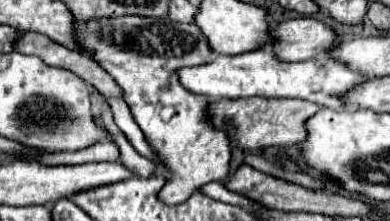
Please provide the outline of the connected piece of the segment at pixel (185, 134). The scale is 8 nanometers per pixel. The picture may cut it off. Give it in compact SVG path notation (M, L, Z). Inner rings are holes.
M116 17L98 19L98 29L92 29L90 23L78 21L76 35L82 47L94 51L92 59L98 61L124 89L124 99L138 127L164 159L170 177L158 193L160 201L166 205L178 205L204 183L226 179L232 157L230 135L210 123L210 117L206 115L206 107L210 107L208 99L202 99L202 95L190 95L190 91L178 83L178 67L194 67L216 57L214 51L210 51L210 43L206 43L202 31L198 31L194 23Z

